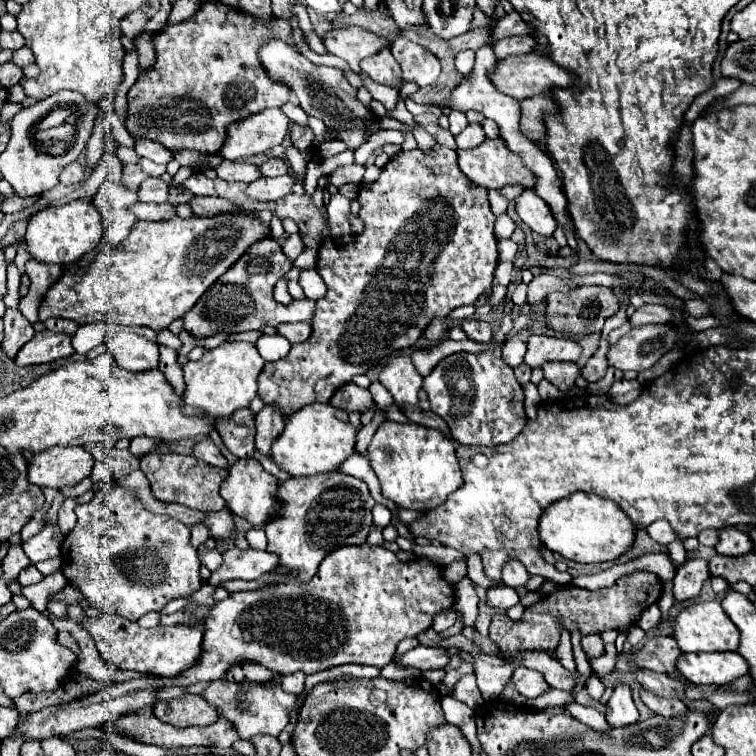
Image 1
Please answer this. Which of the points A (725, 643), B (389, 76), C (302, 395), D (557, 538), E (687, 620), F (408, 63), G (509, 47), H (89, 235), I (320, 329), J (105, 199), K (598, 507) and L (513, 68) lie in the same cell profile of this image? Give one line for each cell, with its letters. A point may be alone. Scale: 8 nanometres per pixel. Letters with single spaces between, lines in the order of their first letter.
A E
B
C I
D K
F
G
H
J
L

